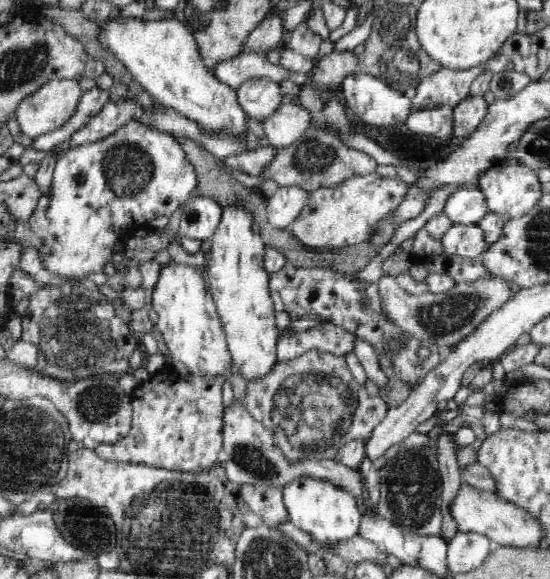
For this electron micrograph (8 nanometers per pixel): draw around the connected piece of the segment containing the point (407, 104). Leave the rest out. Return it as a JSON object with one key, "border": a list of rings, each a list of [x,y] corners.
{"border":[[[360,71],[354,72],[342,82],[342,93],[345,103],[349,106],[357,117],[365,124],[375,125],[375,127],[393,127],[406,123],[408,115],[411,113],[412,99],[405,97],[401,90],[397,90],[387,85],[379,77]]]}

